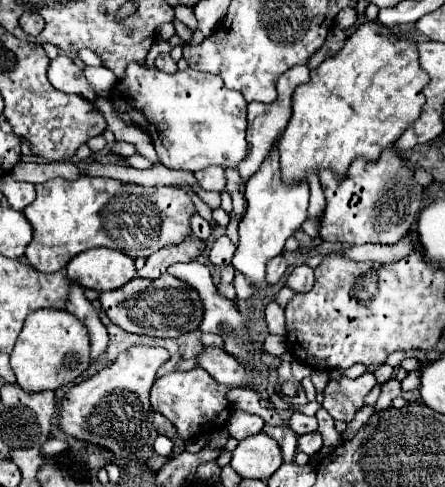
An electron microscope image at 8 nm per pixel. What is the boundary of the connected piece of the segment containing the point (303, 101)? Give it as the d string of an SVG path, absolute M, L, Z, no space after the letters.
M365 21L357 27L353 35L347 37L343 49L337 55L327 57L317 69L311 71L311 81L299 85L293 93L293 117L279 137L281 153L281 177L285 183L305 181L313 171L333 169L337 175L345 175L351 161L365 155L375 161L383 149L393 145L401 133L417 119L421 107L425 105L423 87L429 83L429 75L419 65L417 41L407 37L395 37L389 27L379 21Z

